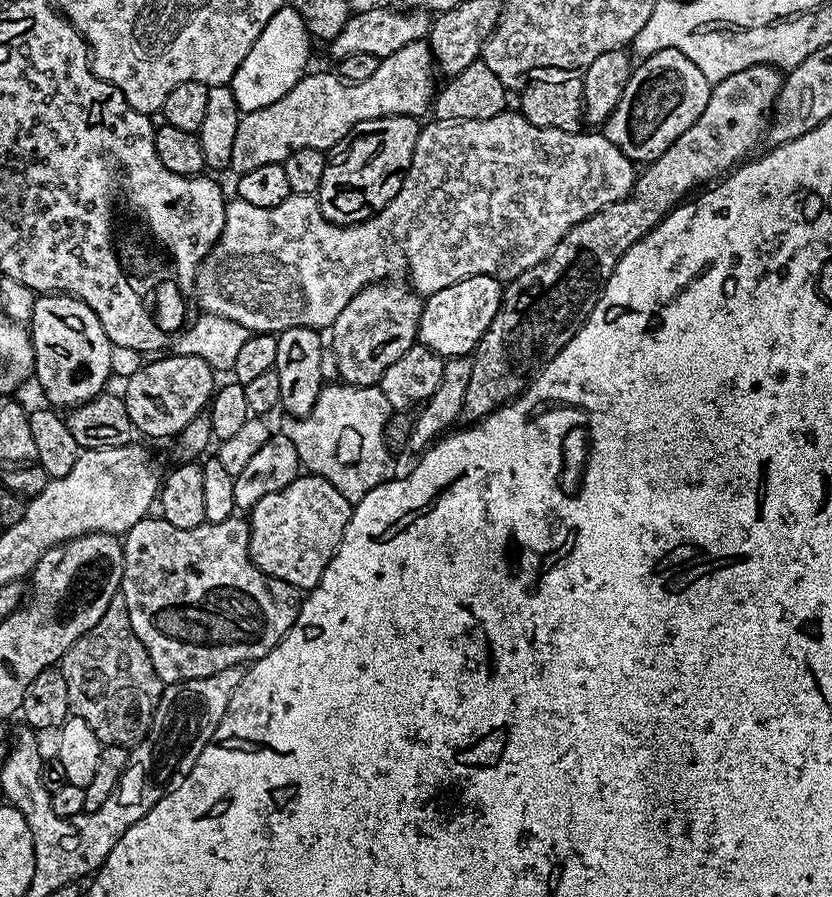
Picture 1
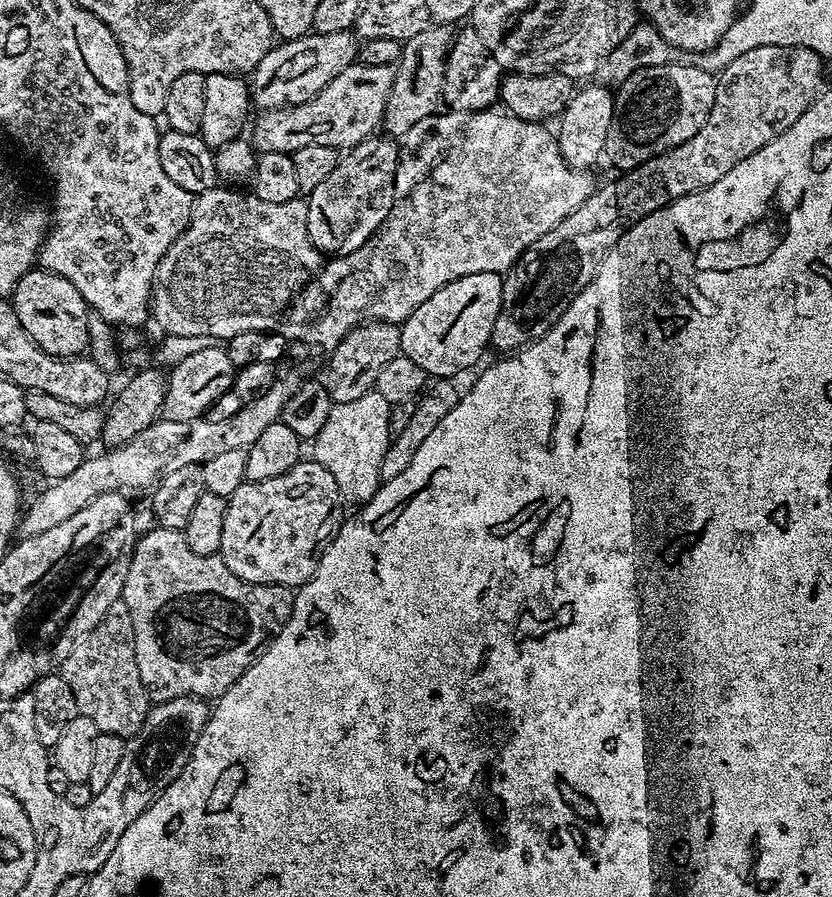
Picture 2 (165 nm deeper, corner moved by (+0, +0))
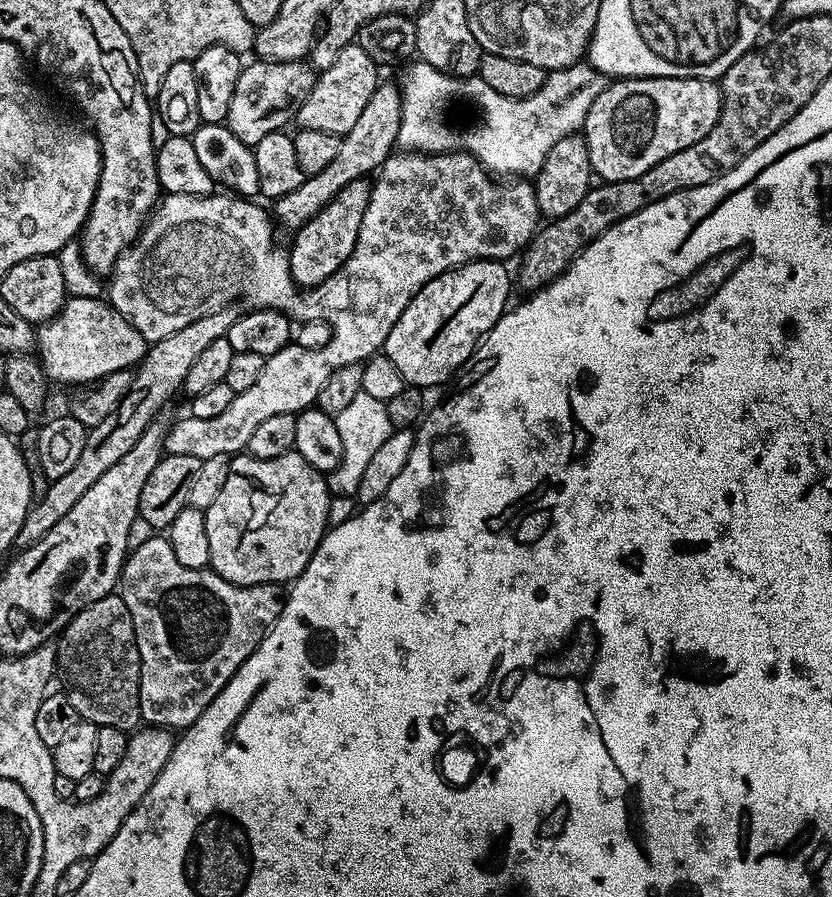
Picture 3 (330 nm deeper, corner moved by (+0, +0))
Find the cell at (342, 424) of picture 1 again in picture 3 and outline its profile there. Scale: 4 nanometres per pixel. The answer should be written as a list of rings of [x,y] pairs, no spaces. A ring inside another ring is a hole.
[[[360,392],[349,406],[339,412],[334,418],[338,426],[338,434],[341,435],[343,446],[342,462],[333,472],[327,473],[329,491],[335,495],[328,511],[328,519],[331,525],[348,521],[356,512],[356,502],[352,495],[355,495],[359,482],[362,480],[363,471],[367,463],[374,458],[375,451],[383,445],[392,433],[393,426],[389,414],[386,412],[386,402],[373,398],[370,394]],[[348,494],[348,496],[338,496]]]

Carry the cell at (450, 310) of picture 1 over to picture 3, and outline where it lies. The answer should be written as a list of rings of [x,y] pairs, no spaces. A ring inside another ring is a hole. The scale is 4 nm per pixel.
[[[472,260],[448,269],[414,294],[398,322],[394,322],[382,349],[383,355],[398,366],[405,385],[429,390],[471,361],[477,344],[509,307],[508,291],[514,288],[514,280],[508,266],[499,260]]]

